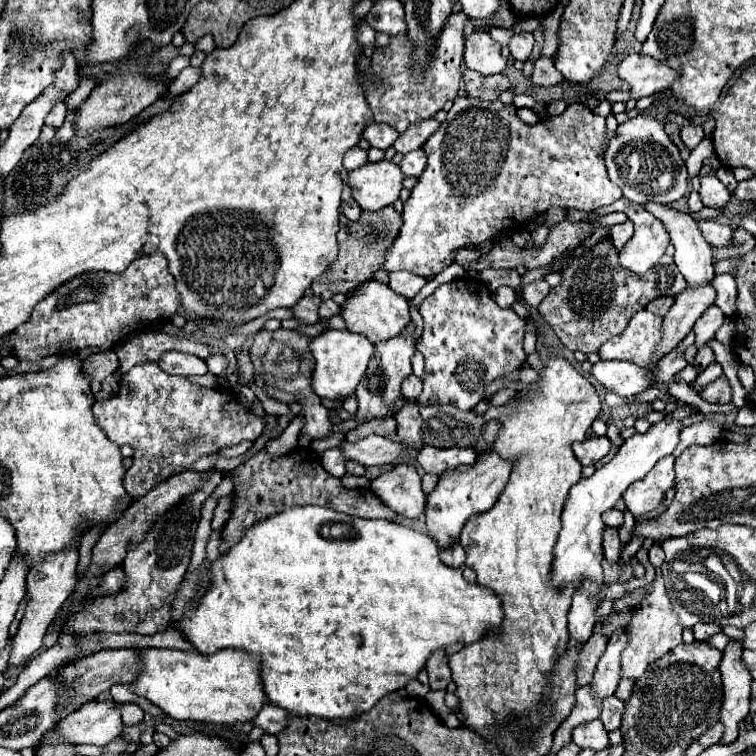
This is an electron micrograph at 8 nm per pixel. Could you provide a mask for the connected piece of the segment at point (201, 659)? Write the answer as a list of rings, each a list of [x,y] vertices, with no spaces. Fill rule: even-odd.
[[[137,648],[139,652],[139,672],[129,682],[131,690],[137,696],[147,698],[155,706],[159,706],[165,714],[175,720],[197,720],[197,722],[215,722],[215,724],[237,724],[237,722],[251,722],[255,714],[265,704],[265,692],[259,676],[257,660],[243,652],[243,650],[217,650],[215,654],[203,656],[199,652],[185,652],[185,650],[171,650],[171,648]]]

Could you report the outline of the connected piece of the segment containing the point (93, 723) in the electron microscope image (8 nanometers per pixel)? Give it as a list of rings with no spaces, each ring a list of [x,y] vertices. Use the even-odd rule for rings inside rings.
[[[87,702],[77,712],[63,718],[53,730],[45,732],[45,736],[37,742],[41,744],[95,744],[105,746],[111,740],[119,738],[123,732],[121,714],[117,710],[117,704],[111,702]]]

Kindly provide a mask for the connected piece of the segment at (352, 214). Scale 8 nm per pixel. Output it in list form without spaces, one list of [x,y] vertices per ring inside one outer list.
[[[349,198],[349,200],[341,202],[341,212],[343,212],[349,220],[357,220],[359,214],[361,214],[361,208],[359,208],[359,204],[357,204],[353,198]]]

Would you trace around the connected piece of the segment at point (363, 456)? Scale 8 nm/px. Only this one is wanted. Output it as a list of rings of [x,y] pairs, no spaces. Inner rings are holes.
[[[375,434],[363,438],[359,442],[341,440],[339,448],[341,448],[345,460],[361,462],[365,468],[391,464],[397,460],[397,456],[401,456],[405,452],[405,446],[401,446],[399,442],[395,442],[391,438],[375,436]]]

